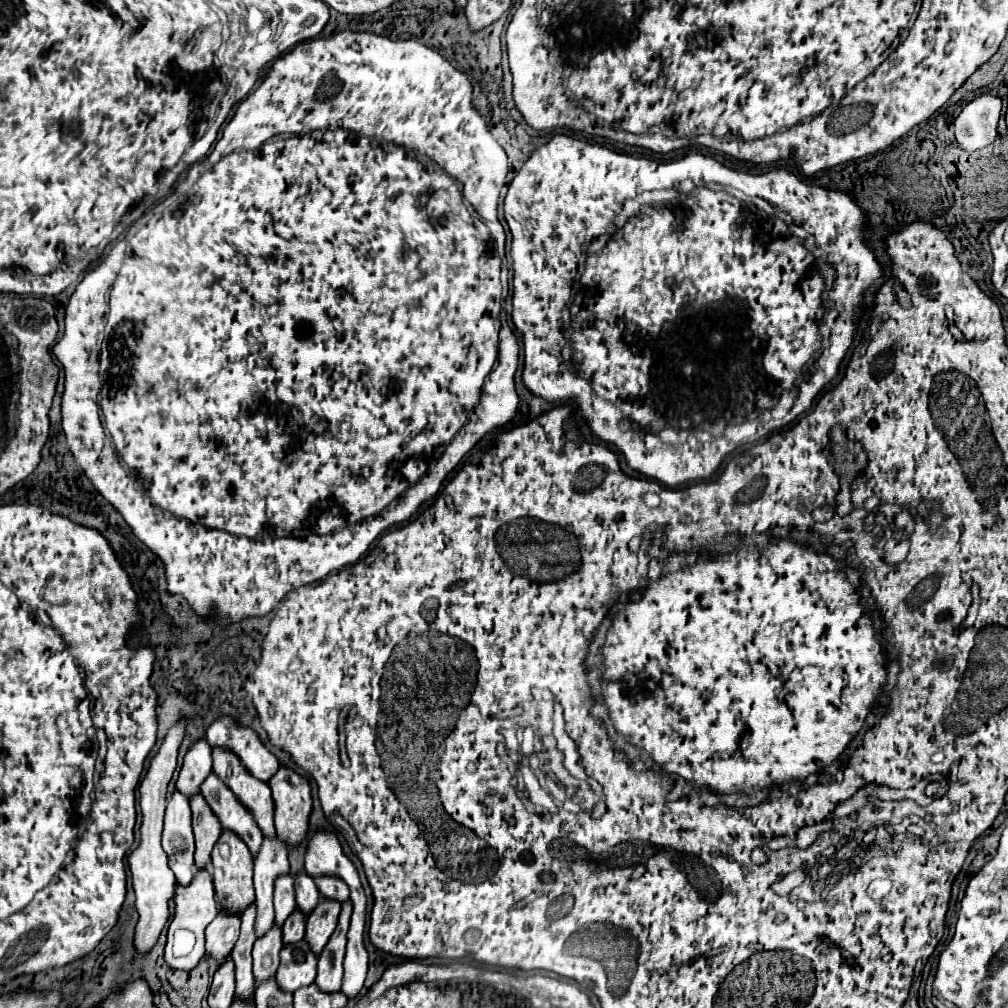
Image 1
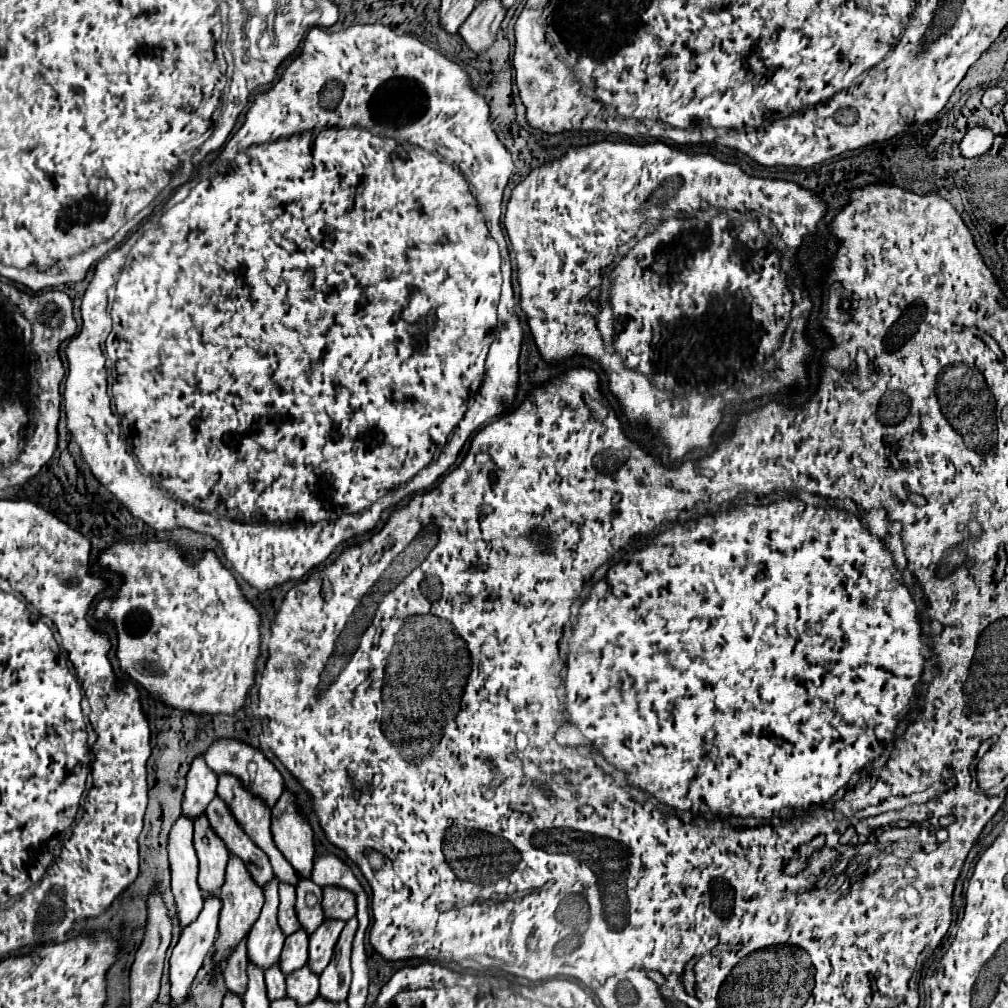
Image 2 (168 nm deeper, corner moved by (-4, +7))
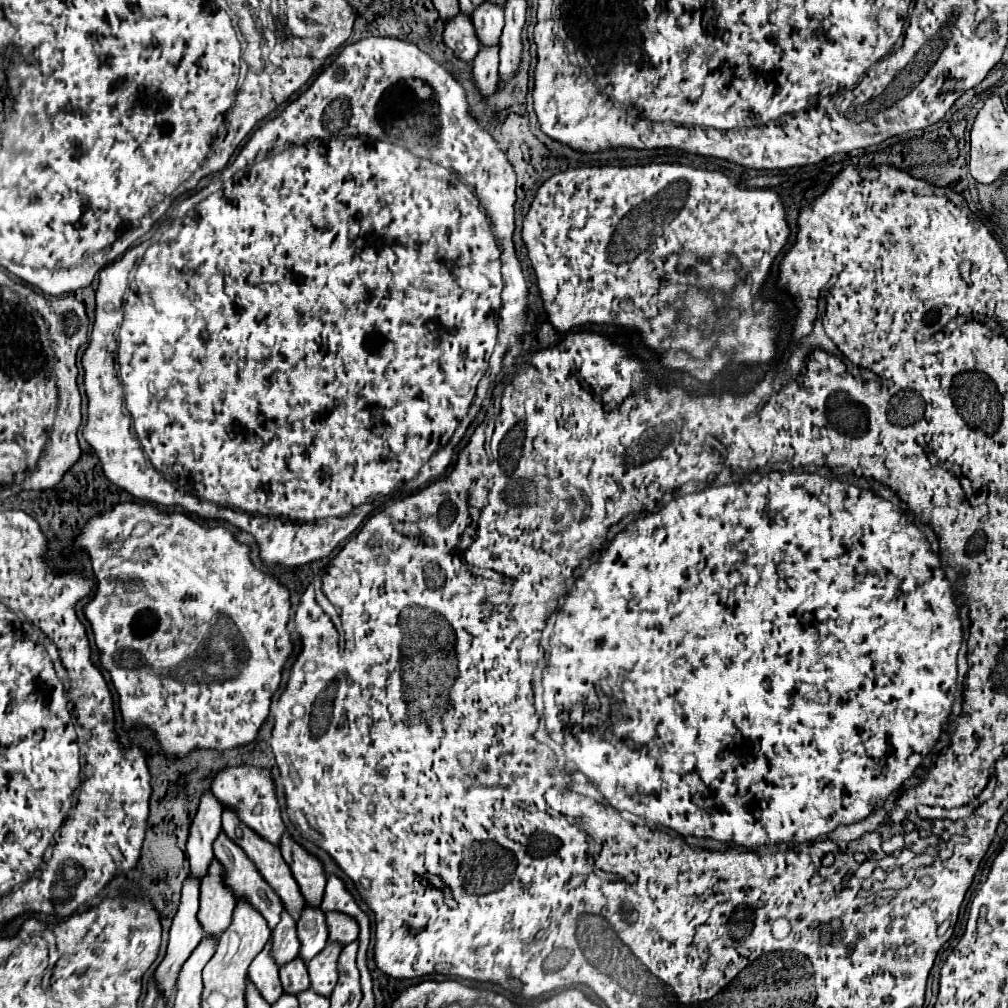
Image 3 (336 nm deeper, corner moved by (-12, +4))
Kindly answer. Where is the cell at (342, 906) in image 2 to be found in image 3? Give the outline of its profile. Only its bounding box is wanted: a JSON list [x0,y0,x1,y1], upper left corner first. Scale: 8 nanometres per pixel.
[326,913,358,947]

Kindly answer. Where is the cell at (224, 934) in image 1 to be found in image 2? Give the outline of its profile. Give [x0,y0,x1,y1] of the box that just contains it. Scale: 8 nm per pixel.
[224,940,248,996]

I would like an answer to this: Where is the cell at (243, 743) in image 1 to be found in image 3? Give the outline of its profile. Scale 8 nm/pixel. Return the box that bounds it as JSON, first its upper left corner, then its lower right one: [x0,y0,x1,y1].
[212,767,284,845]

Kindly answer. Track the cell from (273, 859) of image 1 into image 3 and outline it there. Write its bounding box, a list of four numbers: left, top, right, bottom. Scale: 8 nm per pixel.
[250,941,282,1005]

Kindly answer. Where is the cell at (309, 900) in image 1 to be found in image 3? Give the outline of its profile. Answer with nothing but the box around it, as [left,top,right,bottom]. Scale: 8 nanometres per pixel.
[298,907,326,963]

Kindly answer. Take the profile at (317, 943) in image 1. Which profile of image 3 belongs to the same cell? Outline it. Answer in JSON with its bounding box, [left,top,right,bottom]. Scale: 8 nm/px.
[308,943,342,997]

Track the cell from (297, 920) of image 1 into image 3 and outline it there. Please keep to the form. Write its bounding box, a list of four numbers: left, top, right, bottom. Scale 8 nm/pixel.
[280,959,310,995]

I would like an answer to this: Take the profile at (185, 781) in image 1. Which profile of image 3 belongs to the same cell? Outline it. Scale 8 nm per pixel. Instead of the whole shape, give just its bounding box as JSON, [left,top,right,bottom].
[188,791,222,881]

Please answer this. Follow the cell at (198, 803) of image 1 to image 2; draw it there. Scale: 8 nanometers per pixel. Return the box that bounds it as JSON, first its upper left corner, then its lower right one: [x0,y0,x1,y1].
[194,814,228,894]

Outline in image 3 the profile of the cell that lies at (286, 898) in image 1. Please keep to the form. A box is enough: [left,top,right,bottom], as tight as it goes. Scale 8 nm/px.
[272,913,298,967]

